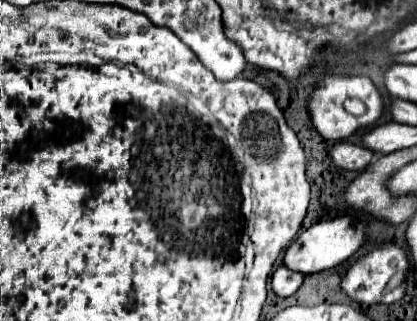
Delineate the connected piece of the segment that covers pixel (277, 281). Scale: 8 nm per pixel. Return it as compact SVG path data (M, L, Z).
M281 265L275 269L275 273L271 277L271 287L279 297L291 297L301 287L303 279L305 279L303 273L291 271L285 265Z

